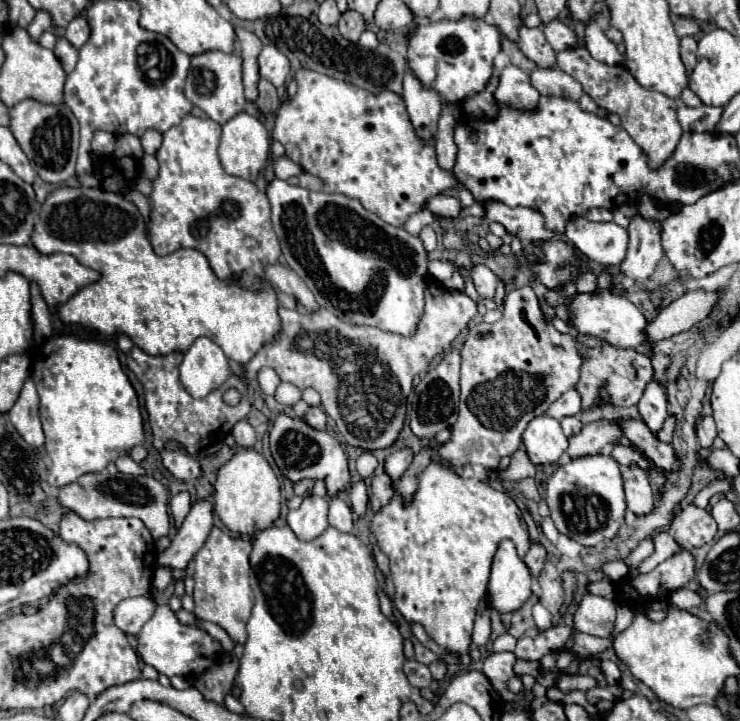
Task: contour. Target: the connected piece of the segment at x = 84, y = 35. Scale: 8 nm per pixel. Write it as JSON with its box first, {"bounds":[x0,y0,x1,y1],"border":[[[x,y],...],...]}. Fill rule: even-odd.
{"bounds":[66,16,90,48],"border":[[[84,16],[74,18],[74,20],[66,26],[66,40],[68,40],[74,48],[84,46],[84,42],[88,40],[88,36],[90,36],[90,26],[88,26],[88,22],[86,22]]]}

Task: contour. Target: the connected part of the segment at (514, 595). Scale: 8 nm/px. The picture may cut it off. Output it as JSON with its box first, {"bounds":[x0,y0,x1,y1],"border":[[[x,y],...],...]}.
{"bounds":[488,540,532,614],"border":[[[504,540],[494,556],[488,582],[488,604],[498,614],[518,610],[532,594],[532,576],[528,566],[518,558],[510,540]]]}

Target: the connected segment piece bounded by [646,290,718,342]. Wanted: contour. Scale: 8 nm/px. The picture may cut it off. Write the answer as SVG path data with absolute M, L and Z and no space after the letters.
M694 290L660 310L654 322L648 324L646 334L650 342L658 342L664 338L670 338L674 334L680 334L682 330L690 330L696 322L704 320L714 304L718 302L718 292L706 292L706 290Z

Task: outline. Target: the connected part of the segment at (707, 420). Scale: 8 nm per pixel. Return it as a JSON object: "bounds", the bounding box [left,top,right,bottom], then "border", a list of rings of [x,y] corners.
{"bounds":[696,416,716,448],"border":[[[702,416],[696,422],[696,436],[702,448],[712,448],[712,440],[716,438],[716,424],[712,416]]]}

